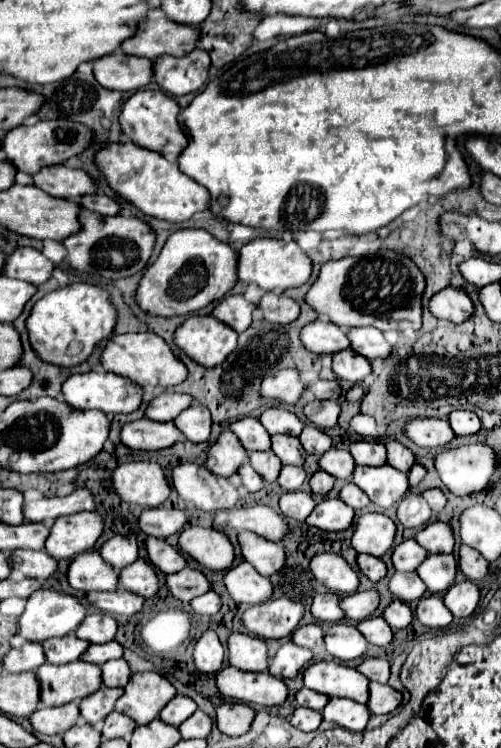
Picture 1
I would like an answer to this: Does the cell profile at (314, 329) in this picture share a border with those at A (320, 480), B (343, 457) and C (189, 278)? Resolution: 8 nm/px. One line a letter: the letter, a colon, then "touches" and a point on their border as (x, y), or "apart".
A: apart
B: apart
C: apart

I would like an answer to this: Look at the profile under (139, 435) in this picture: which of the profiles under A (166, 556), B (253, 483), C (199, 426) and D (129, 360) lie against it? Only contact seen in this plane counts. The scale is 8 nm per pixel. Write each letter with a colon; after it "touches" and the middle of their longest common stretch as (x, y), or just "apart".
A: apart
B: apart
C: touches (177, 428)
D: apart

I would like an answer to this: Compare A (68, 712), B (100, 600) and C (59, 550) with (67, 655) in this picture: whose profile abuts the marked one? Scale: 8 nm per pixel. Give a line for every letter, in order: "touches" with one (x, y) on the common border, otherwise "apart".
A: apart
B: apart
C: apart

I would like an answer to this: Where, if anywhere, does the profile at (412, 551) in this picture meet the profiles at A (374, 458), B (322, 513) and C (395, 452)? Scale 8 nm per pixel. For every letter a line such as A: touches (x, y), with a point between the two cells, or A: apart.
A: apart
B: apart
C: apart

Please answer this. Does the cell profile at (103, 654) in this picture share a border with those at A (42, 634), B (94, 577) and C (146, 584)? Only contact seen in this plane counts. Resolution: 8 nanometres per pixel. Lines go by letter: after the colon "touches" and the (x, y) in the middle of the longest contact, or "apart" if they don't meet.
A: apart
B: apart
C: apart

